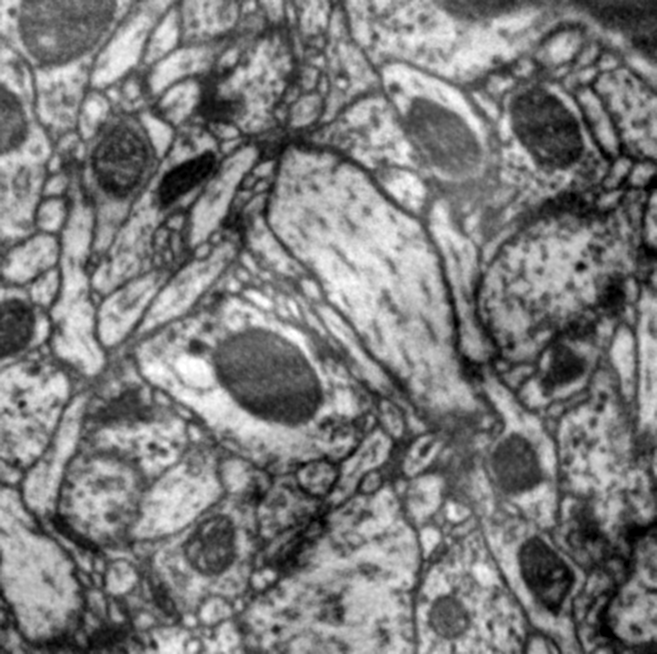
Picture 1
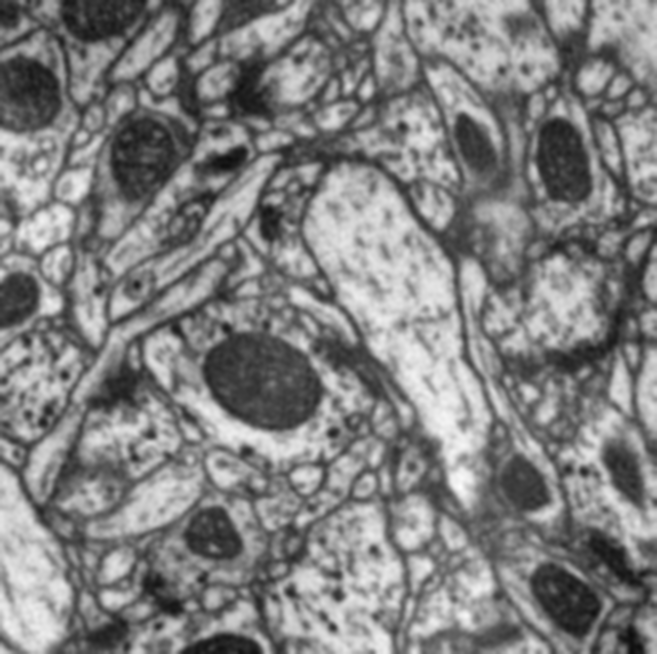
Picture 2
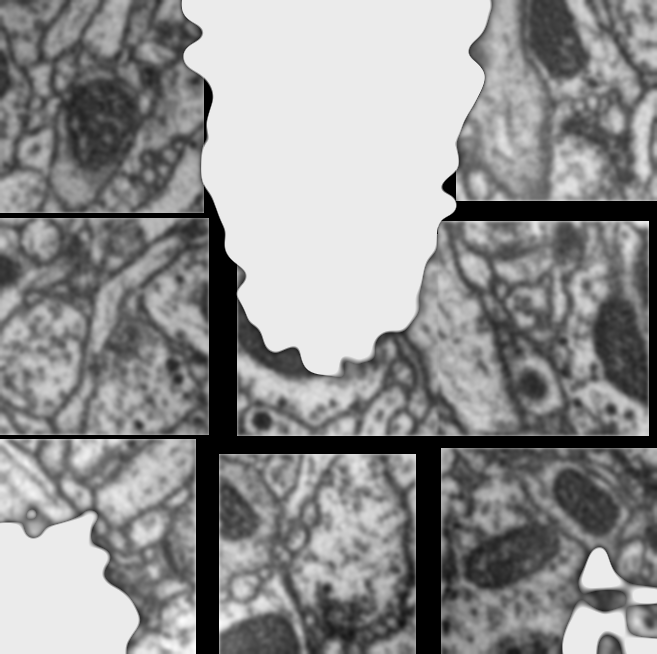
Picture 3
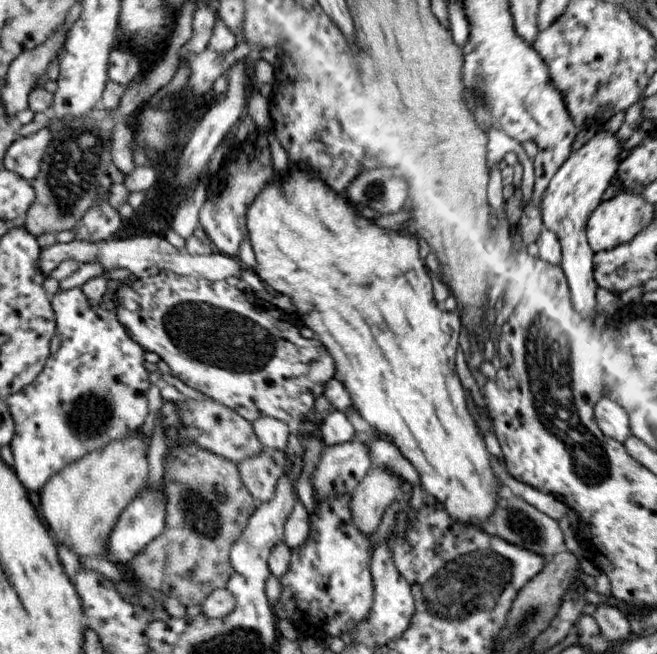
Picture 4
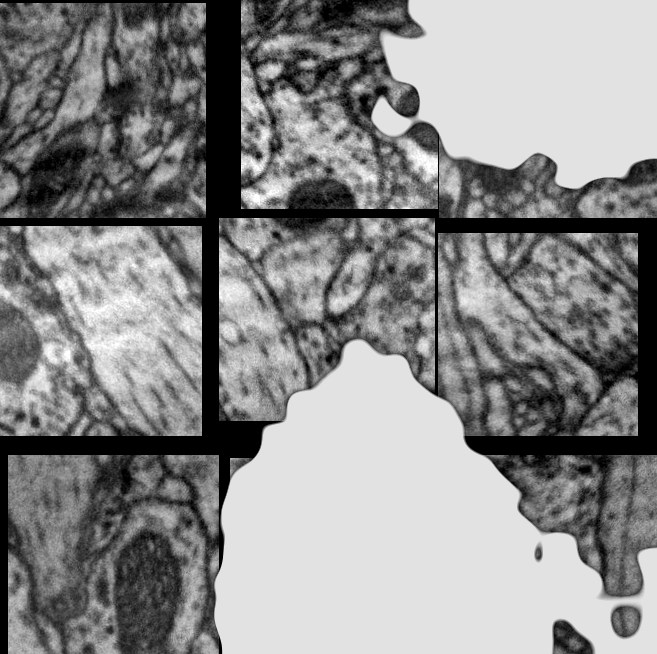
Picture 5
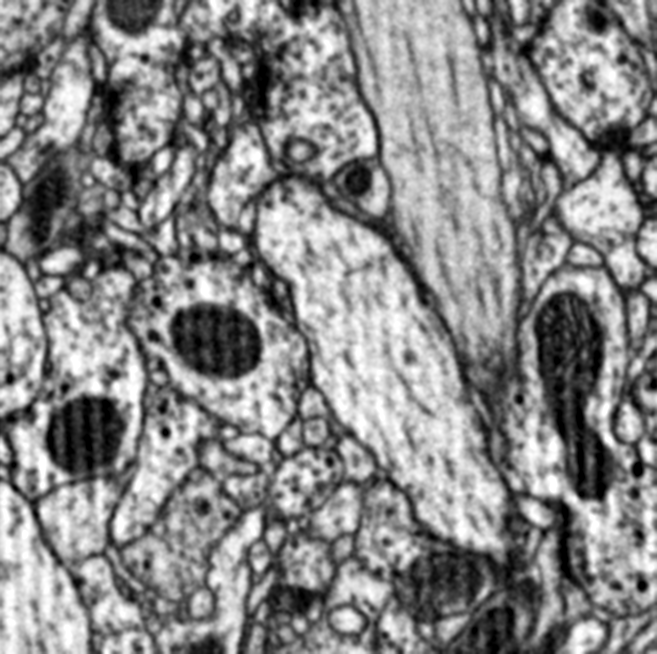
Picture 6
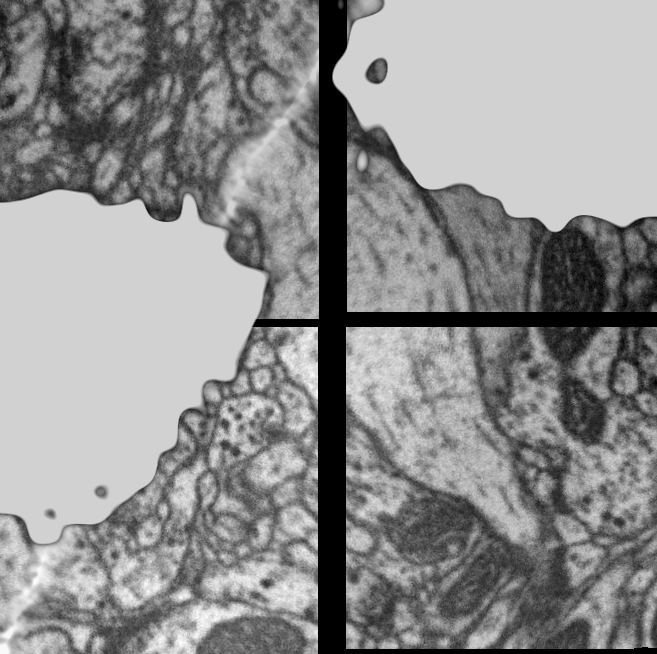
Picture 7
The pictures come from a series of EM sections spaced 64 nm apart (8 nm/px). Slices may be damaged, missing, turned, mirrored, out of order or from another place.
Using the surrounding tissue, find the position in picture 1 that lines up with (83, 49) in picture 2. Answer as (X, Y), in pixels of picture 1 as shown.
(46, 67)

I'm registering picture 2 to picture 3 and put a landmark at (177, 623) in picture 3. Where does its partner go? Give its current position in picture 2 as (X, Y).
(141, 648)

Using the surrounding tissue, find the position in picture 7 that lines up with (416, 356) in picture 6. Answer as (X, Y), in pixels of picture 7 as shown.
(428, 279)

